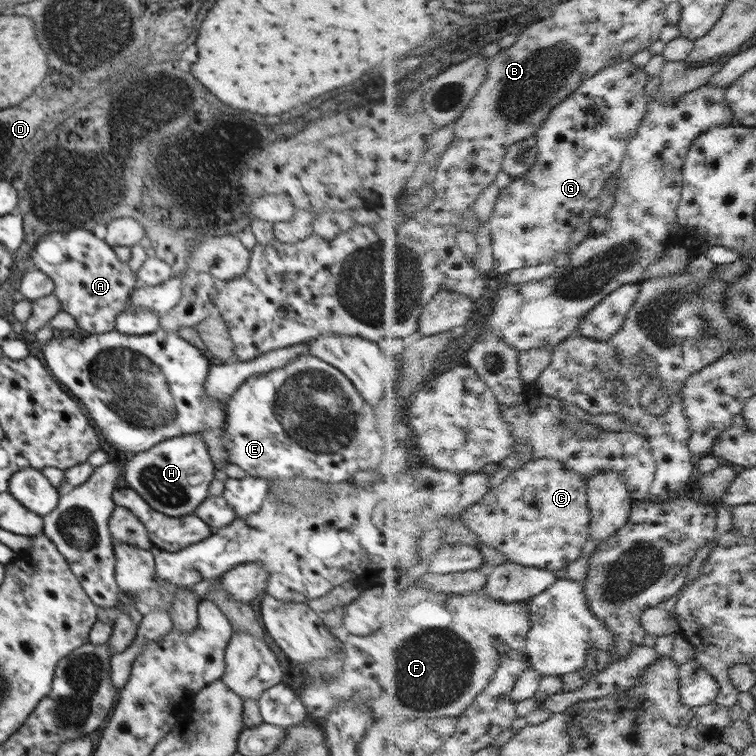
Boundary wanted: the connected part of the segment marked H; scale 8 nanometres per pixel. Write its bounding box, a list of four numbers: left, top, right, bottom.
[123,434,215,518]

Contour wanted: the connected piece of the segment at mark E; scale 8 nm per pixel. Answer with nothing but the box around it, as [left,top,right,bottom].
[223,355,382,483]

